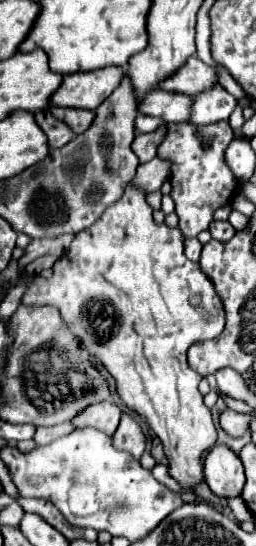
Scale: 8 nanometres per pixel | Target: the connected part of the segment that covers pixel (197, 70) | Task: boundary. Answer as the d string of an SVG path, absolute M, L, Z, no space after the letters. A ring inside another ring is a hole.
M191 56L187 64L169 80L161 82L159 88L167 92L181 92L181 94L199 94L207 88L213 88L219 82L217 70L205 62L201 62L197 56Z

